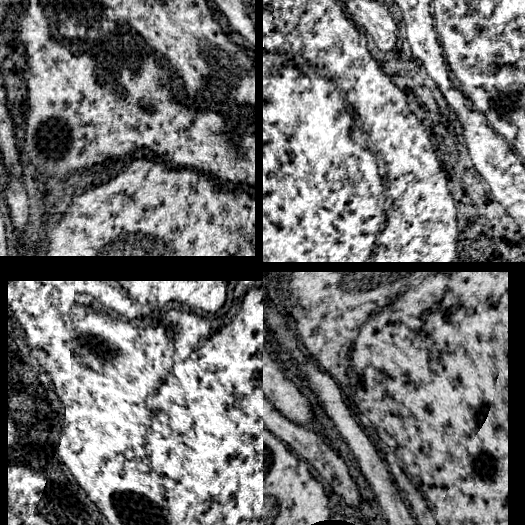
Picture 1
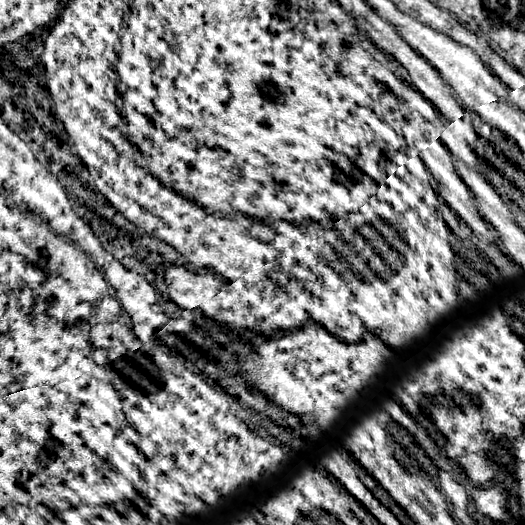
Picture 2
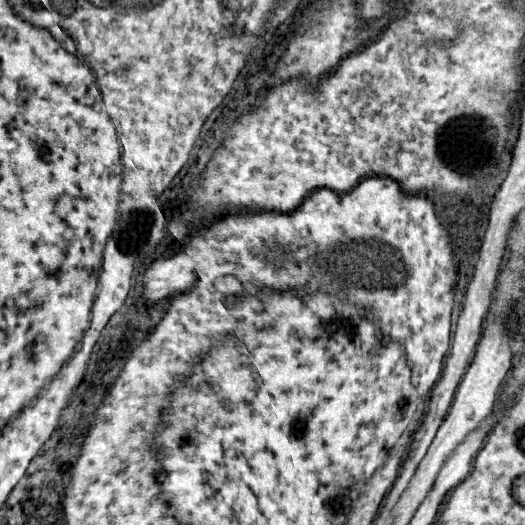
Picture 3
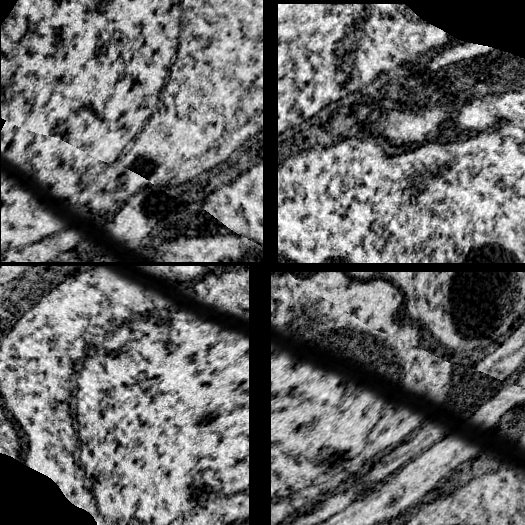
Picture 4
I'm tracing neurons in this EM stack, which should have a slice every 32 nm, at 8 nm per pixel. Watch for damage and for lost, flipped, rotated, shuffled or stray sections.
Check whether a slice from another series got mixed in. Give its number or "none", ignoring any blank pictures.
none

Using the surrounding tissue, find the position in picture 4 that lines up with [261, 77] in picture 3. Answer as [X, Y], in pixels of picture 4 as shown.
[344, 122]

